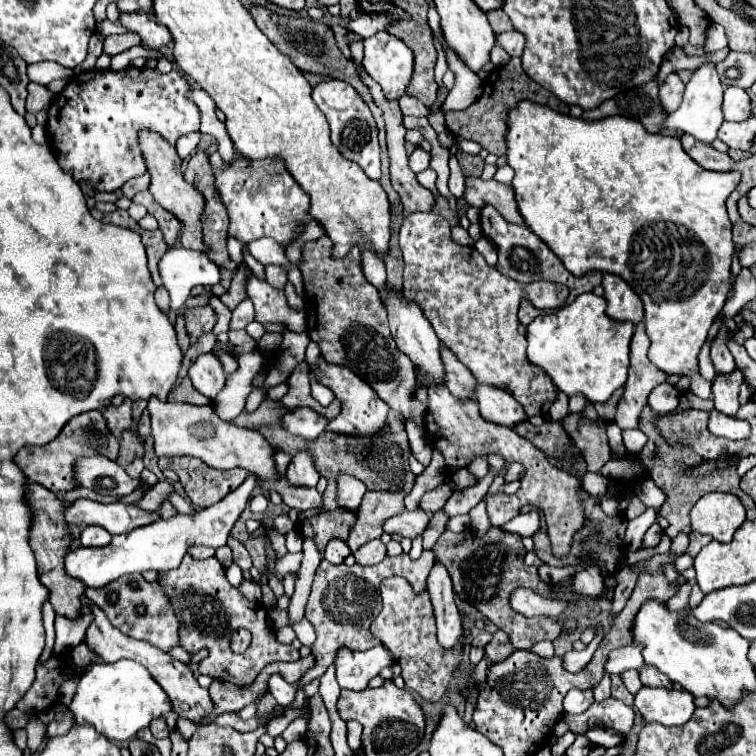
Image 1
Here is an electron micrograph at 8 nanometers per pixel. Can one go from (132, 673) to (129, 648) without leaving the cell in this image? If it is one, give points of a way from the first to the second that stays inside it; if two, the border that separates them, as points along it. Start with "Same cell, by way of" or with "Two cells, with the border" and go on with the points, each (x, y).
Two cells, with the border (101, 662), (117, 663), (127, 659), (143, 665), (158, 682), (158, 685), (166, 691), (172, 702), (173, 709)

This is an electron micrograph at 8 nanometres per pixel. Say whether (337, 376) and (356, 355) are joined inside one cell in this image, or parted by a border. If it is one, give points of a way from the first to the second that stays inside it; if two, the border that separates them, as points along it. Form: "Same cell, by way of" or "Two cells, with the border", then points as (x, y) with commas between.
Two cells, with the border (322, 358), (332, 365), (341, 365), (357, 373), (362, 379), (366, 380), (366, 383), (378, 394), (378, 397), (381, 397), (382, 401), (387, 403)

